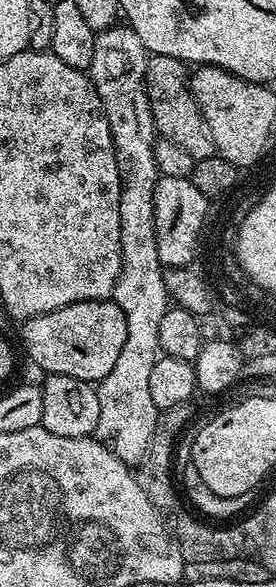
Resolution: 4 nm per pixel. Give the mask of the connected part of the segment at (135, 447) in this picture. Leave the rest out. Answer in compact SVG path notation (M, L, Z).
M117 25L97 34L94 61L90 61L86 72L104 106L118 161L122 269L116 282L114 301L126 317L126 345L122 345L114 369L110 369L98 384L100 412L94 435L129 465L144 462L157 436L158 412L150 397L150 369L154 369L160 351L158 325L162 325L162 317L170 306L166 268L160 261L154 223L154 185L161 174L160 166L156 164L158 132L152 116L152 101L144 86L149 58L150 53L142 45L138 33L127 25Z

